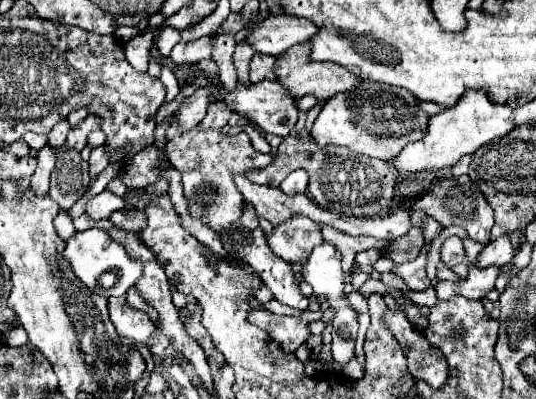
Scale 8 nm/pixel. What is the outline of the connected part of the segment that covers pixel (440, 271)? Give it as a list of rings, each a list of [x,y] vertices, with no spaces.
[[[438,262],[438,266],[436,266],[436,278],[438,280],[450,280],[450,282],[462,282],[462,278],[458,276],[458,274],[454,274],[444,262]]]

